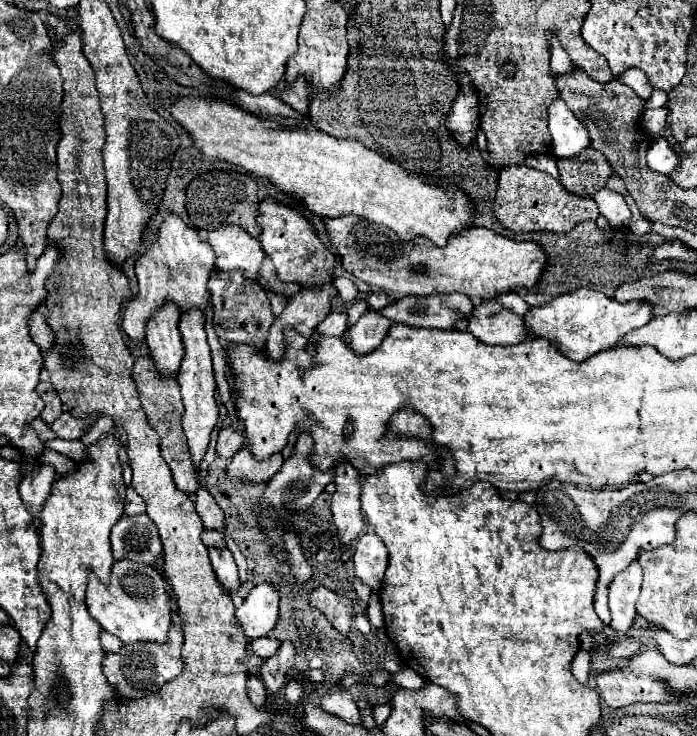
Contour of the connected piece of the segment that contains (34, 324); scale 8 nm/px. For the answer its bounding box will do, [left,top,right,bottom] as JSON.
[30,311,54,351]

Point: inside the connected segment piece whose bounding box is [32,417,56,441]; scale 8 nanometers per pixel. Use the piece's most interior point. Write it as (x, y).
(42, 430)

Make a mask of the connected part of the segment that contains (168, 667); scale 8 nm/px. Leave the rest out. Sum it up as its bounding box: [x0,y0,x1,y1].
[104,625,184,699]

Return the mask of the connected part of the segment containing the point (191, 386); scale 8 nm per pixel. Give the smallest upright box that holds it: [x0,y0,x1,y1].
[178,311,218,467]

